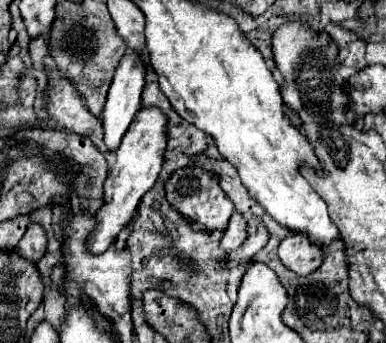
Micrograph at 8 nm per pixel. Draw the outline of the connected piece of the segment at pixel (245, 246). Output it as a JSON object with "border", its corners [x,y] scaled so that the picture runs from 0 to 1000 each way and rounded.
{"border":[[[648,638],[637,673],[642,673],[642,691],[637,691],[637,703],[632,703],[611,732],[596,738],[596,749],[591,749],[591,778],[611,778],[611,773],[622,773],[622,767],[642,767],[642,761],[694,708],[699,679],[694,679],[694,668],[679,656],[679,644]]]}

